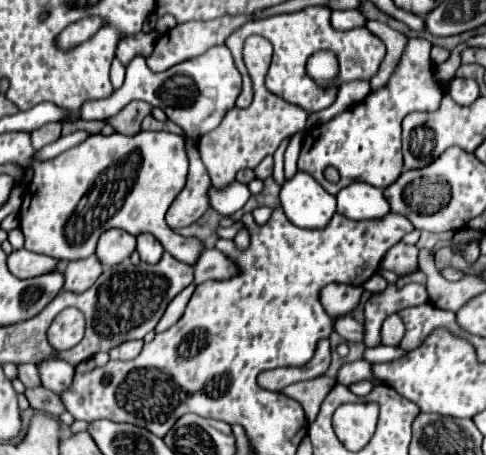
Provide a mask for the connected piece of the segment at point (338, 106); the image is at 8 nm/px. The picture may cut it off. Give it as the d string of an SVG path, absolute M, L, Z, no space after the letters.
M356 79L356 81L346 81L346 83L342 83L342 87L338 89L336 101L334 101L328 109L324 109L324 111L320 111L320 113L314 113L314 115L324 115L324 119L322 119L322 117L310 117L310 119L308 119L308 127L310 127L312 123L316 125L316 123L324 123L324 121L332 119L334 115L342 113L346 107L352 107L354 103L360 103L368 93L370 93L370 81L368 81L368 79Z

